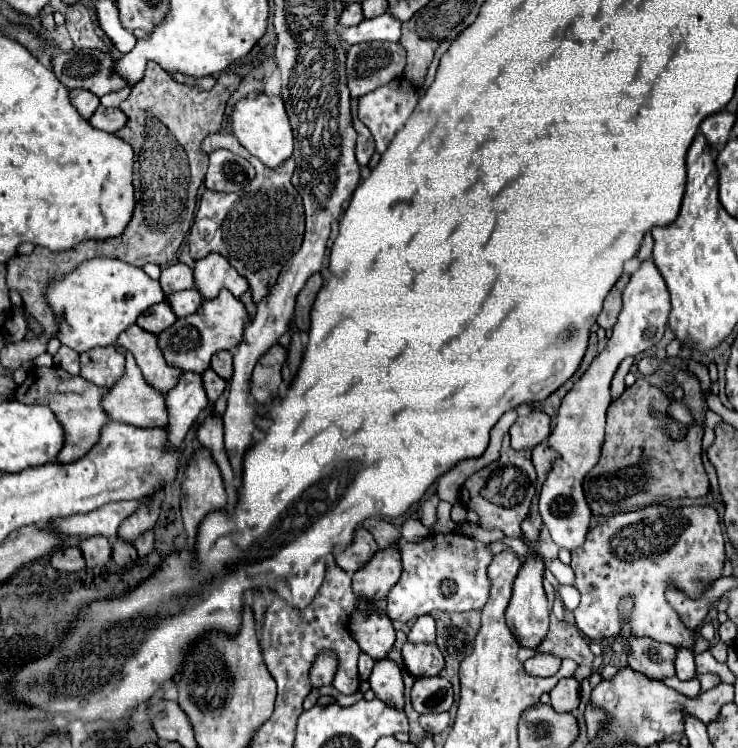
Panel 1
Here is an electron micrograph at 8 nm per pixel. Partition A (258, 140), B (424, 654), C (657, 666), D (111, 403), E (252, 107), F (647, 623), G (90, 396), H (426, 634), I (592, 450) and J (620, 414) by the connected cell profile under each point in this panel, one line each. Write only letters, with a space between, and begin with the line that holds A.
A E
B
C
D
F
G
H
I
J

